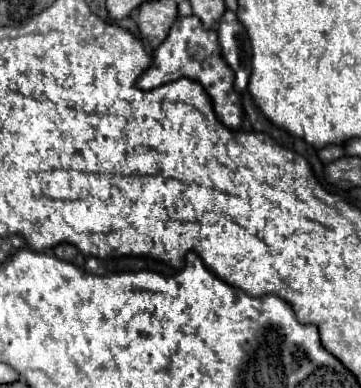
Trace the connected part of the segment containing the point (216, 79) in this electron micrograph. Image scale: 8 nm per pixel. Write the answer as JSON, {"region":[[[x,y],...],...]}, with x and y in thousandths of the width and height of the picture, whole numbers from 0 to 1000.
{"region":[[[548,41],[493,46],[482,57],[465,98],[427,134],[427,165],[388,196],[382,227],[421,232],[504,196],[532,201],[565,222],[565,232],[593,263],[593,289],[615,320],[626,320],[643,335],[665,330],[670,273],[665,273],[665,247],[648,232],[648,191],[637,191],[637,170],[615,160],[615,134],[604,129],[604,88],[593,77],[571,77]]]}

